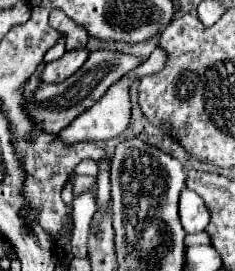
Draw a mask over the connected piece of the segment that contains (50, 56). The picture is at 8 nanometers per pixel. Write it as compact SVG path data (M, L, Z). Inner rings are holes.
M61 36L57 42L55 42L55 46L45 54L45 62L51 62L51 60L57 60L57 58L61 58L63 54L65 54L65 36Z

